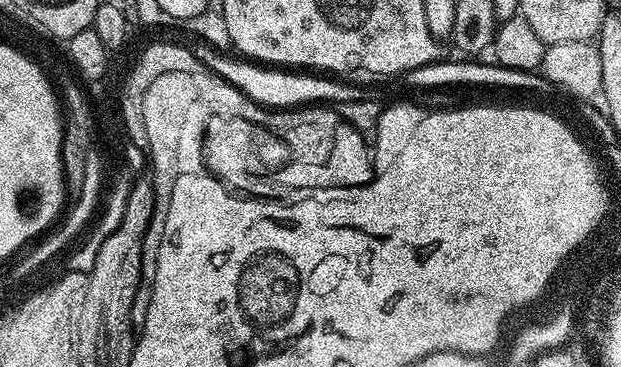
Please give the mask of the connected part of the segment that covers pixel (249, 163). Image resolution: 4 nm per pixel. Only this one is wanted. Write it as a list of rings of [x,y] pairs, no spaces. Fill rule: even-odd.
[[[213,116],[206,120],[202,130],[202,155],[205,155],[206,167],[215,177],[230,185],[244,177],[266,179],[266,171],[280,165],[286,157],[286,151],[278,141],[236,117]]]

